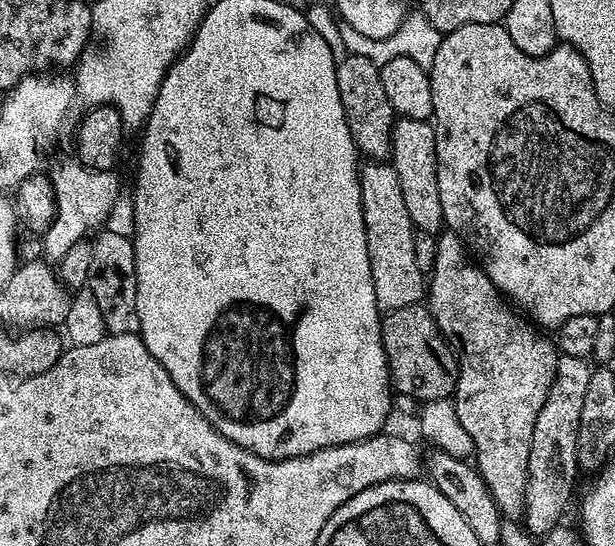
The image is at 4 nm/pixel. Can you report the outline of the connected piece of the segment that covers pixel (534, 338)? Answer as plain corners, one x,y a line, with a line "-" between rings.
449,230
443,231
435,239
434,265
430,268
428,283
424,288
424,304
442,331
442,337
458,357
458,381
452,399
456,418
460,418
460,426
468,430
468,438
472,438
474,443
473,463
488,486
498,511
507,521
517,521
526,506
528,450
532,446
532,430
536,426
540,406
544,406
544,398
548,398
552,378
556,378
559,353
551,341
549,344
542,337
545,335
533,323
523,319
507,303
498,287
472,259
461,238

